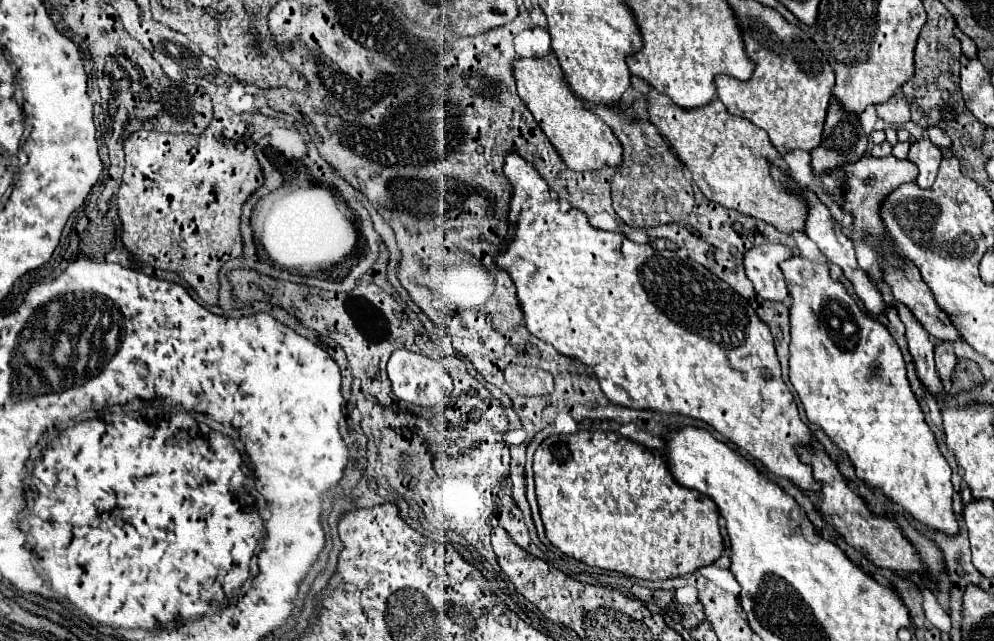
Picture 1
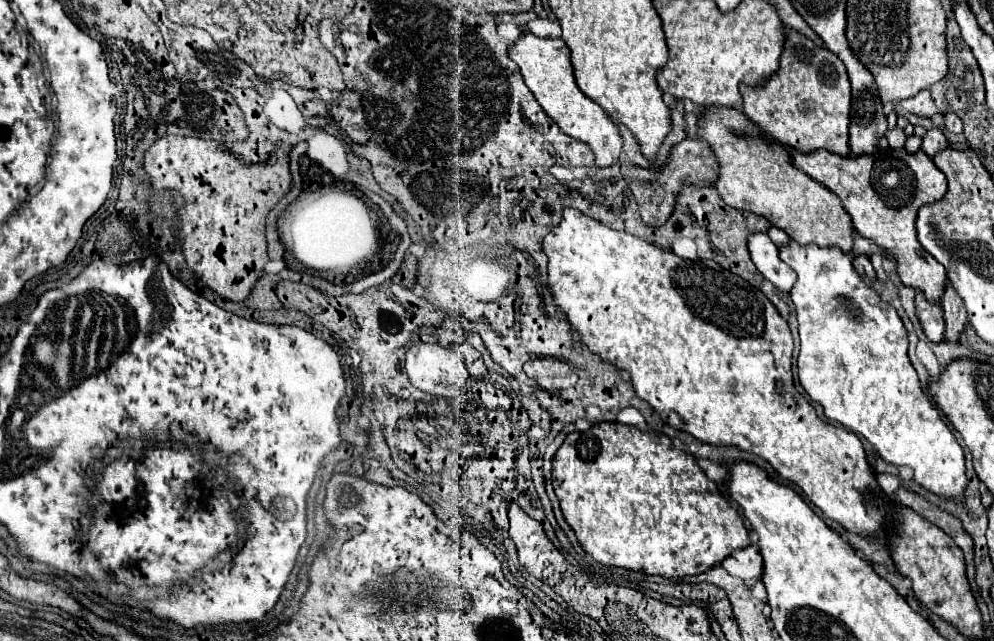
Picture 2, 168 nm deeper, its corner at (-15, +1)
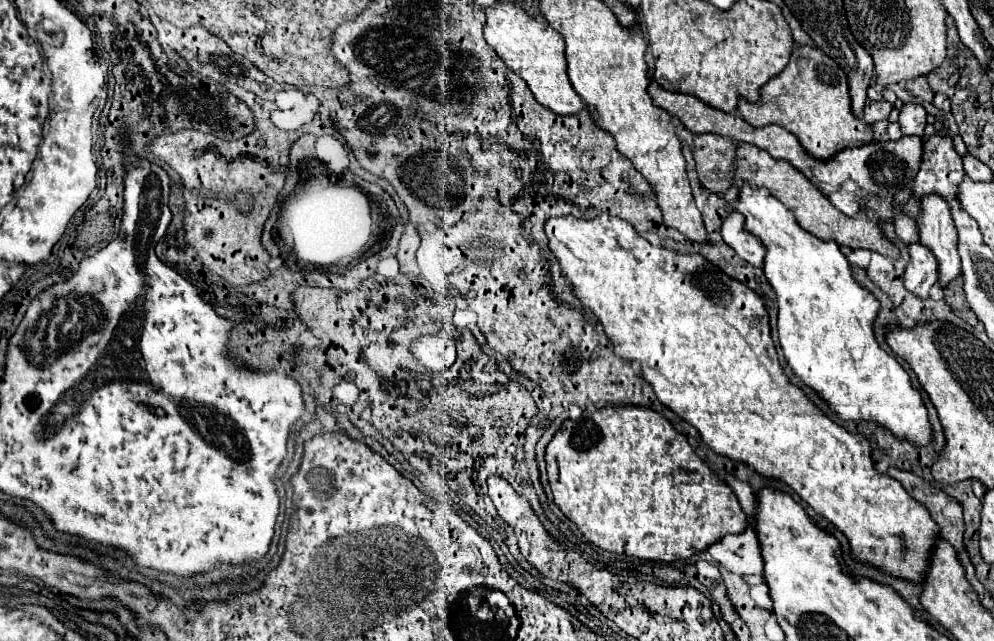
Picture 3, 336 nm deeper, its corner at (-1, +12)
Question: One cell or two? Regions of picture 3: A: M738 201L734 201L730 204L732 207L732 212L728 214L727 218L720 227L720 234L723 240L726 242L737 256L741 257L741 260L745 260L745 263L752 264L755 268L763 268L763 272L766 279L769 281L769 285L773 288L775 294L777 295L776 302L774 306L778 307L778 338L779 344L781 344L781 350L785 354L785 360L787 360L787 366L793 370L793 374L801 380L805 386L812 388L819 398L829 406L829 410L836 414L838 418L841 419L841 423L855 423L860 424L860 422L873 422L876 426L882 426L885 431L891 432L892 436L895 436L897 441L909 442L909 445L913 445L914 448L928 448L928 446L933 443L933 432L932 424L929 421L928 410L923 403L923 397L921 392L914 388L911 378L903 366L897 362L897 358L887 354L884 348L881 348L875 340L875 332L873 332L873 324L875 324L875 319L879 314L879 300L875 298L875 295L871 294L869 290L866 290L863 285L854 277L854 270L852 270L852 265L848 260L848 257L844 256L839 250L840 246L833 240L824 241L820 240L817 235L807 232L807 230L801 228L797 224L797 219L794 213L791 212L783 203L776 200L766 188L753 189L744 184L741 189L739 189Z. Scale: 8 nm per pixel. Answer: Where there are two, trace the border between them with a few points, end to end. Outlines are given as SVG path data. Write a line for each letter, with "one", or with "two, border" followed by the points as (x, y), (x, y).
A: two, border (732, 211), (738, 211), (744, 217), (744, 228), (753, 234), (765, 248), (762, 267)

